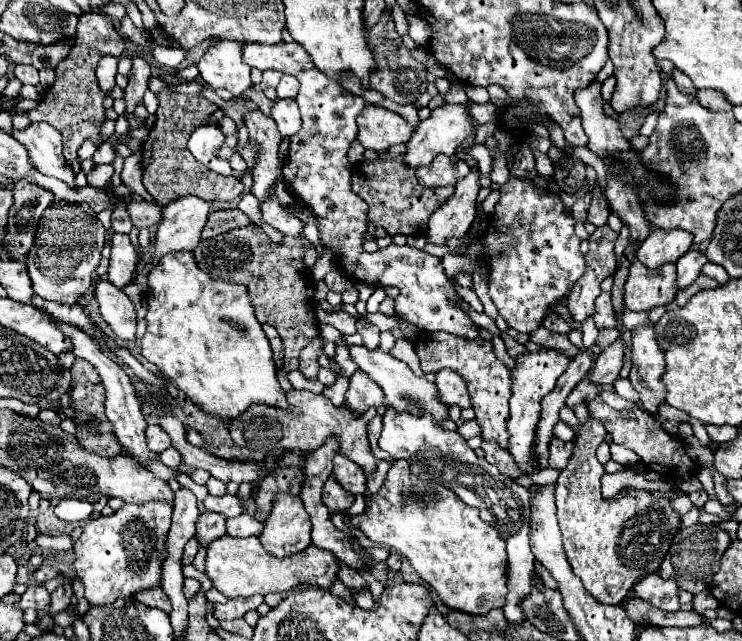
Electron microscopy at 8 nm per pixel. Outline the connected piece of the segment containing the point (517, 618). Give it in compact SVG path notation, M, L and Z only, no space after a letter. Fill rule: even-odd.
M387 405L379 447L393 459L407 459L411 463L411 473L419 479L449 487L459 499L463 499L463 503L481 509L481 517L491 523L507 543L509 593L505 601L505 617L511 623L525 621L525 615L519 609L519 601L529 595L531 573L535 569L535 555L529 547L529 489L513 481L509 481L507 489L507 477L501 475L495 465L491 465L487 459L477 457L457 431L445 431L443 427L437 427L433 417L429 415L409 415L407 411L393 411L393 407Z

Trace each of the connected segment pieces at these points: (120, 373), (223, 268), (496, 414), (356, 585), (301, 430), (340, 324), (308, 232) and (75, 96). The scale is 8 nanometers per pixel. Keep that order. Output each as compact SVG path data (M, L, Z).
M53 321L57 323L57 327L61 327L61 331L65 331L73 343L73 353L75 357L83 357L87 359L89 363L95 365L95 369L99 371L99 377L103 381L103 387L107 391L107 401L105 401L105 415L107 419L111 421L113 429L115 429L115 435L119 439L119 443L123 447L127 447L131 451L131 455L135 457L141 457L141 459L157 459L159 455L149 451L147 443L145 443L145 427L147 427L147 419L145 415L141 413L141 407L139 407L139 401L135 397L135 389L131 385L131 379L127 377L127 373L121 369L121 365L117 365L109 355L107 351L101 347L101 343L97 343L97 339L89 339L89 335L85 335L79 327L73 327L73 323L65 323L65 321Z
M243 227L233 229L229 233L219 235L217 239L201 241L193 251L197 265L215 279L227 283L243 283L249 289L251 305L255 309L259 323L273 325L285 349L285 363L287 371L299 367L299 351L311 343L311 339L319 333L317 319L313 309L313 279L303 263L303 241L291 237L291 241L283 241L273 245L271 239L257 227Z
M421 333L415 341L415 353L421 361L421 369L425 373L437 373L445 367L457 371L465 383L467 391L471 397L471 405L475 409L475 419L483 429L483 439L487 441L497 441L501 447L507 449L507 419L509 419L509 397L511 397L511 379L509 379L509 369L505 363L501 363L495 353L493 345L489 341L479 339L459 339L449 333Z
M337 559L337 565L341 565L341 571L337 571L339 579L341 579L341 581L351 589L351 591L357 591L357 589L361 589L361 587L367 587L367 583L359 577L357 569L349 567L349 565L347 565L347 563L343 563L341 559Z
M291 389L291 391L287 391L287 395L291 395L291 397L287 397L289 409L285 409L285 411L281 407L265 407L263 403L261 405L253 403L253 407L249 407L249 411L245 411L245 415L239 415L237 419L229 421L227 427L229 427L231 439L235 441L235 445L247 447L253 451L261 451L261 453L275 453L281 449L313 451L313 449L319 449L325 443L325 439L335 435L341 441L339 453L347 455L351 461L361 465L361 469L365 473L371 473L375 469L377 459L373 457L373 453L369 449L369 441L367 441L367 424L377 415L375 407L370 407L359 419L355 419L349 411L345 411L345 407L335 407L323 395L315 395L305 389L301 389L301 391Z
M319 311L319 313L317 313L317 319L319 319L319 323L333 325L341 335L353 335L353 333L357 331L357 329L355 329L355 317L351 317L351 315L345 313L345 311L335 311L335 313Z
M305 224L303 228L303 236L311 241L317 249L317 257L319 258L322 254L322 245L320 243L320 235L316 224Z
M83 13L79 17L77 25L77 43L71 49L65 63L59 63L55 67L55 85L45 91L41 103L37 109L27 111L31 121L45 121L51 127L55 127L63 135L63 157L67 163L73 163L77 157L77 149L83 145L83 141L91 139L97 147L101 145L101 125L107 119L105 117L105 95L97 85L95 69L103 55L121 55L125 49L123 37L117 33L113 21L105 13Z

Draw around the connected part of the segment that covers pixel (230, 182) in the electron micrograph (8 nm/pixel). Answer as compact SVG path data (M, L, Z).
M169 89L159 91L157 123L153 125L149 139L143 143L143 185L155 197L155 201L165 207L185 195L195 195L205 201L233 201L243 195L243 183L237 177L219 175L205 165L197 163L187 149L187 139L195 127L207 125L209 117L215 113L215 105L199 95L177 95Z

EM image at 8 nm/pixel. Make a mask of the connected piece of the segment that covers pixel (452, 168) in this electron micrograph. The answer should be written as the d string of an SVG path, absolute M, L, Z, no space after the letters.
M439 155L429 163L429 167L417 169L417 181L423 187L443 187L443 185L455 185L459 177L465 177L469 173L469 165L465 161L459 161L455 157Z

